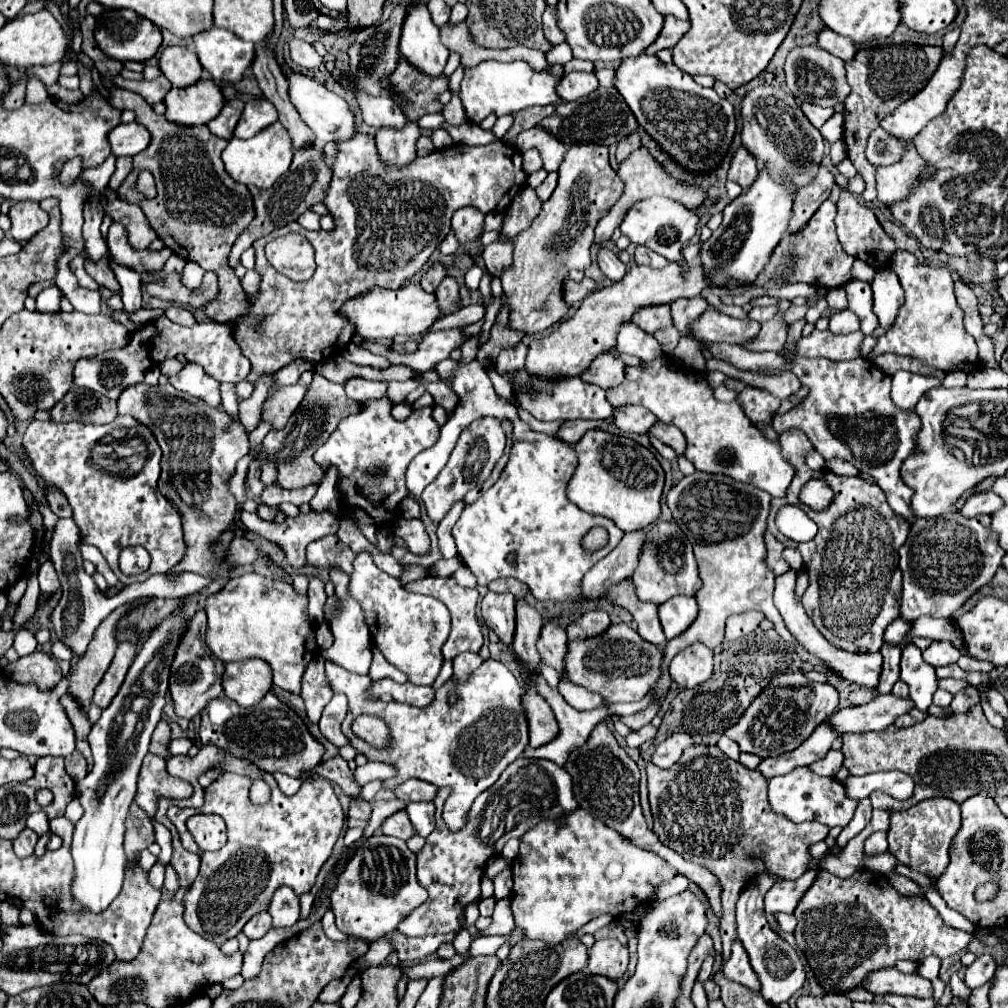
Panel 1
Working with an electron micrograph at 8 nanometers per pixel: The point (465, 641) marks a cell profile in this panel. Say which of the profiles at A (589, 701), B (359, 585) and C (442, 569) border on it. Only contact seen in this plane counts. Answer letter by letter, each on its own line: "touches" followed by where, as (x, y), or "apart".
A: apart
B: touches (445, 607)
C: touches (439, 576)

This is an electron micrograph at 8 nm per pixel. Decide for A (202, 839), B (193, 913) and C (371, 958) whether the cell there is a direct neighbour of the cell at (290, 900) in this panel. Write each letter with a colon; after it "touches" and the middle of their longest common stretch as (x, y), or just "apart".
A: apart
B: touches (279, 887)
C: apart

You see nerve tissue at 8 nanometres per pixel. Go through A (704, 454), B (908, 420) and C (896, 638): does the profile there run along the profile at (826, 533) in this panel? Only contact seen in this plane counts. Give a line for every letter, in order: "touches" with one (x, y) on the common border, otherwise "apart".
A: touches (792, 464)
B: touches (888, 501)
C: touches (886, 627)

